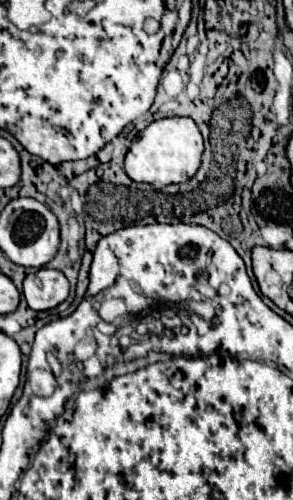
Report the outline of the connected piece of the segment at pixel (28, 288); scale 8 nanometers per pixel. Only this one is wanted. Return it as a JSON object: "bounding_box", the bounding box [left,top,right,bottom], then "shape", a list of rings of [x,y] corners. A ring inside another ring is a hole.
{"bounding_box":[23,269,69,311],"shape":[[[39,269],[23,281],[23,295],[33,311],[47,311],[63,303],[69,295],[69,281],[61,271]]]}

